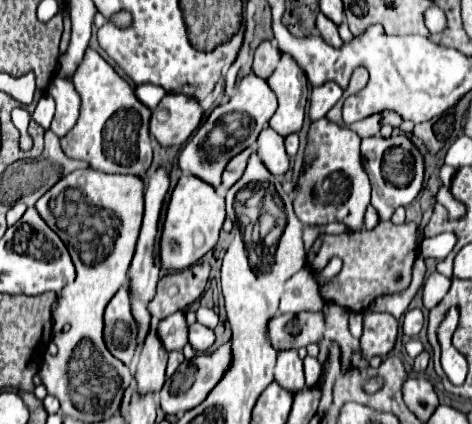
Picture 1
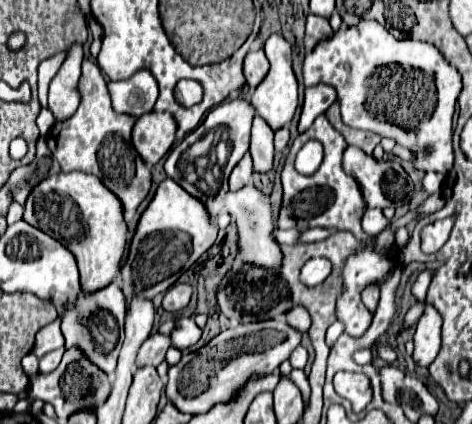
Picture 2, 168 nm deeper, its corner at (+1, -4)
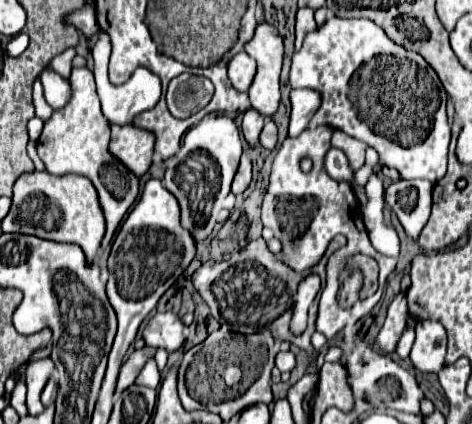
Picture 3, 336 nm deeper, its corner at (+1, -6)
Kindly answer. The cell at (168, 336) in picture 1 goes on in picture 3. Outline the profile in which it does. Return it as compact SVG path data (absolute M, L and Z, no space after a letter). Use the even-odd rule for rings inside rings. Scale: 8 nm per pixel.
M143 346L139 350L133 350L129 354L129 358L125 360L125 364L121 366L121 374L119 374L119 380L117 380L117 394L127 390L139 376L139 372L143 370L143 366L147 364L147 360L155 358L155 350L153 346Z

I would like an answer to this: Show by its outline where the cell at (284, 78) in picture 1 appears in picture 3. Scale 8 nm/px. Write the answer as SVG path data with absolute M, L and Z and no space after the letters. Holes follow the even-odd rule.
M259 22L255 36L245 44L245 50L257 60L257 74L249 88L251 106L265 118L271 118L281 104L279 76L285 54L283 38L275 26Z

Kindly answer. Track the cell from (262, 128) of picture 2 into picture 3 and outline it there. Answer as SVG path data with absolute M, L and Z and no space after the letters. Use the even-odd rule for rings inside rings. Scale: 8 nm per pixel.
M247 110L245 116L243 116L243 122L241 122L241 132L245 136L245 140L249 142L251 148L255 148L259 144L259 134L263 130L263 116L257 112L257 110Z

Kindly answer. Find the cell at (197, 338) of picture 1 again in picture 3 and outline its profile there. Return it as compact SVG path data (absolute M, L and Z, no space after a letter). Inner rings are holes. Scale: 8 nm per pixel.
M173 312L155 314L143 330L143 340L149 346L165 348L167 352L175 352L185 342L185 324Z

